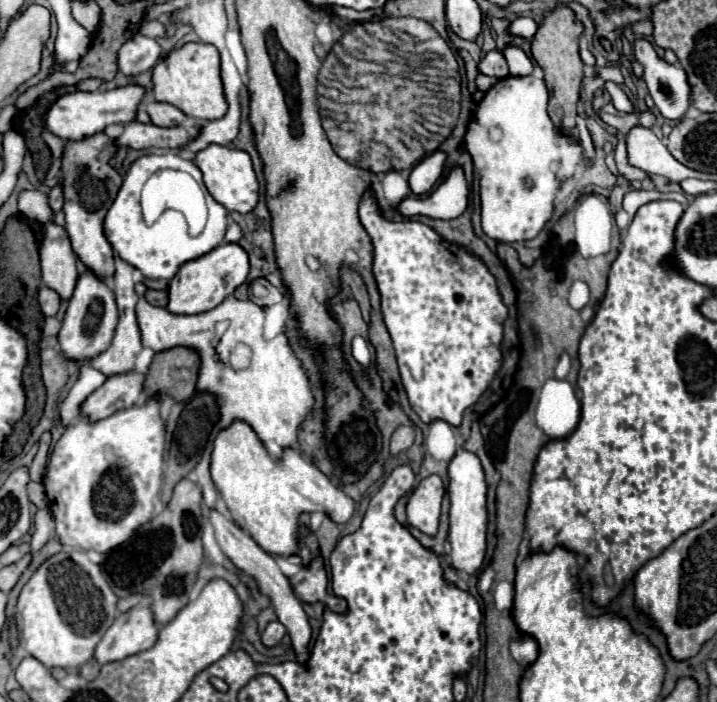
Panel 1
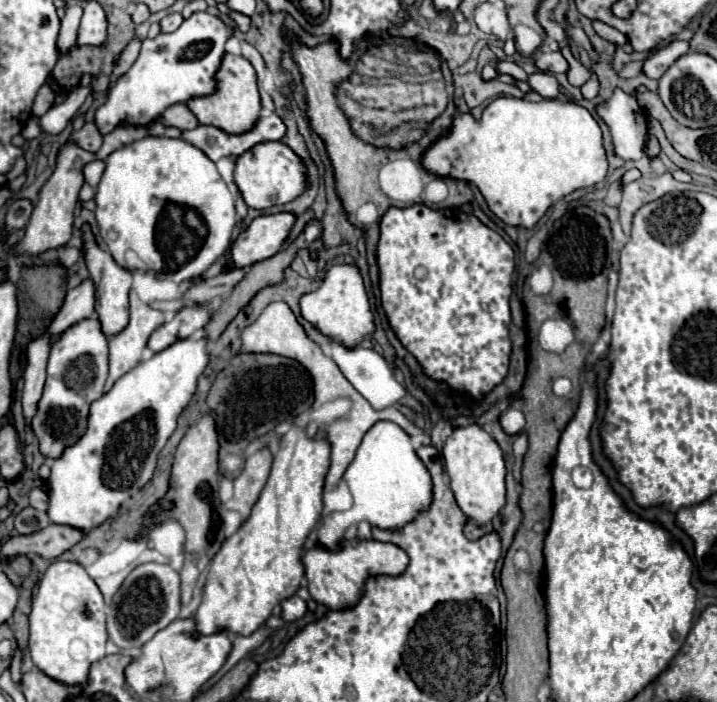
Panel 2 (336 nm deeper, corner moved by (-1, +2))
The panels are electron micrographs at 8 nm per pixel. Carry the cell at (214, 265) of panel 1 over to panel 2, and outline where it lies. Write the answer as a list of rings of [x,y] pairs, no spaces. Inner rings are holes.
[[[289,212],[255,218],[233,240],[227,268],[229,266],[249,268],[255,262],[261,262],[261,260],[277,254],[283,240],[289,236],[293,222],[295,222],[295,216]]]

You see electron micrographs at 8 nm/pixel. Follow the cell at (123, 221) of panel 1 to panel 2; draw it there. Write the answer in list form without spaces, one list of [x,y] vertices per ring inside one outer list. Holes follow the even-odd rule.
[[[145,136],[133,144],[115,150],[105,160],[105,172],[97,186],[97,226],[99,236],[107,242],[113,260],[129,268],[125,252],[131,250],[145,264],[145,272],[155,274],[159,280],[171,280],[175,284],[201,276],[219,256],[223,256],[233,238],[233,226],[237,222],[233,196],[223,182],[221,174],[199,148],[181,138],[155,138]]]

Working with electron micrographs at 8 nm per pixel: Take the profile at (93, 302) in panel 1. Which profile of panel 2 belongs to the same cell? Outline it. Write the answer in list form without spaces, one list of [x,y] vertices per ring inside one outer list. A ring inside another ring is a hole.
[[[85,318],[85,322],[73,324],[53,344],[47,366],[45,392],[43,398],[39,400],[39,410],[31,424],[35,436],[39,438],[39,450],[45,456],[57,458],[61,456],[65,446],[75,444],[81,438],[87,426],[89,406],[103,396],[107,366],[109,366],[109,342],[97,318]]]

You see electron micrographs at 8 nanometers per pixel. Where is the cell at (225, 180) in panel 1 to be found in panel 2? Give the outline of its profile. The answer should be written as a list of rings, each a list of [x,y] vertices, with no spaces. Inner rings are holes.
[[[263,142],[253,146],[253,150],[241,154],[235,162],[233,182],[241,192],[245,204],[255,210],[265,210],[275,204],[287,204],[297,198],[307,186],[303,162],[291,152],[289,146],[281,142]]]

